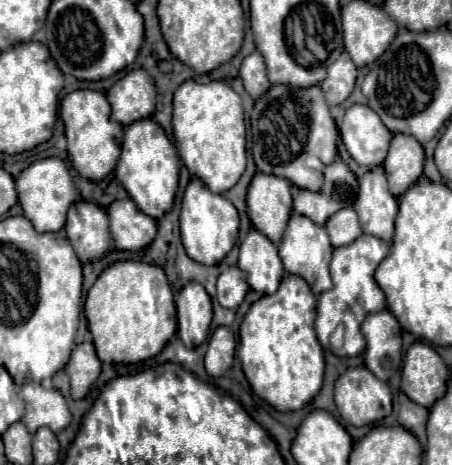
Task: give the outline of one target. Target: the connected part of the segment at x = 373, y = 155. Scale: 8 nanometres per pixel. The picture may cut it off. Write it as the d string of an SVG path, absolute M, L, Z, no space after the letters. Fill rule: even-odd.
M351 105L343 117L341 137L349 155L365 167L377 167L385 161L393 133L367 105Z

